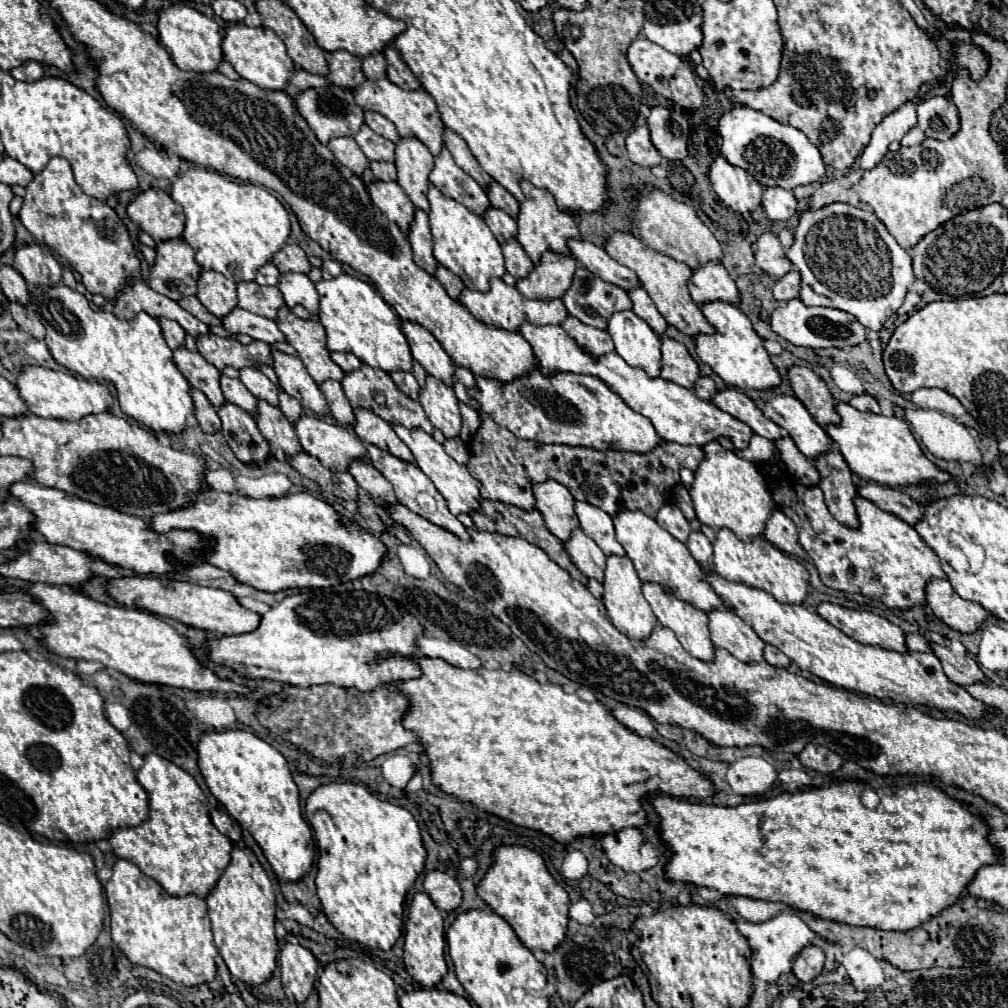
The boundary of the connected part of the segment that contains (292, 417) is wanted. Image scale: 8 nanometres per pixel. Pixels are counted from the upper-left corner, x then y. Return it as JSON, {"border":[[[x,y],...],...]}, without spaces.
{"border":[[[280,392],[280,410],[284,412],[284,416],[290,422],[296,422],[300,418],[300,414],[302,414],[302,404],[296,398],[288,396],[286,392]]]}

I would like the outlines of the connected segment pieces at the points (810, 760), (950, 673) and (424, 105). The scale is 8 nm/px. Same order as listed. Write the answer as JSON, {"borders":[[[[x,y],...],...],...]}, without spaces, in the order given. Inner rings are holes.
{"borders":[[[[808,744],[798,754],[798,758],[806,768],[816,770],[816,772],[824,772],[824,774],[832,774],[832,772],[840,770],[844,764],[844,758],[840,758],[836,752],[824,748],[824,746],[814,746],[814,744]]],[[[930,644],[934,656],[940,660],[942,668],[944,668],[944,674],[956,682],[956,684],[972,684],[972,682],[990,682],[982,670],[978,668],[976,660],[972,656],[964,656],[964,658],[958,658],[952,654],[952,650],[948,650],[946,646],[940,646],[940,644]]],[[[382,78],[382,80],[364,80],[350,92],[354,94],[354,100],[358,106],[362,106],[364,110],[370,110],[370,112],[378,112],[378,114],[386,116],[390,122],[394,122],[394,126],[398,128],[402,138],[406,138],[406,136],[418,138],[422,144],[426,144],[426,148],[432,154],[438,154],[438,150],[444,146],[444,142],[442,142],[444,124],[436,110],[434,98],[426,90],[402,90],[402,88],[394,86],[390,80]]]]}

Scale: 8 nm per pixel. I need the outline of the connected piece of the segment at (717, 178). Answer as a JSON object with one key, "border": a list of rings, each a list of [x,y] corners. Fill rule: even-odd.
{"border":[[[718,156],[710,166],[710,182],[718,198],[742,217],[746,217],[760,206],[762,188],[746,170],[732,166],[726,158]]]}

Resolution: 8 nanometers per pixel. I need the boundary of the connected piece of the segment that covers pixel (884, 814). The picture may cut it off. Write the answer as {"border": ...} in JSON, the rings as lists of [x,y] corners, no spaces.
{"border":[[[840,782],[832,786],[822,786],[818,790],[806,790],[800,794],[780,794],[770,800],[754,802],[754,804],[744,804],[738,808],[722,808],[722,806],[708,806],[708,804],[694,804],[694,802],[678,802],[676,798],[670,796],[656,796],[654,798],[654,808],[660,814],[660,836],[662,840],[672,848],[672,858],[666,866],[666,878],[670,880],[682,880],[688,884],[704,886],[704,888],[714,888],[726,896],[748,896],[756,900],[768,900],[768,902],[782,902],[790,908],[810,912],[818,918],[834,920],[834,922],[844,922],[848,926],[870,926],[878,930],[896,930],[896,932],[908,932],[918,928],[920,924],[928,922],[930,918],[938,916],[942,910],[958,904],[964,898],[964,890],[968,884],[974,880],[976,872],[982,866],[988,864],[998,864],[1000,862],[1000,848],[996,848],[990,840],[990,826],[976,814],[972,814],[960,800],[954,800],[948,796],[942,788],[934,786],[932,782],[916,782],[916,784],[906,784],[902,788],[876,788],[876,794],[880,796],[880,804],[874,810],[868,810],[862,800],[862,786],[856,782]]]}

